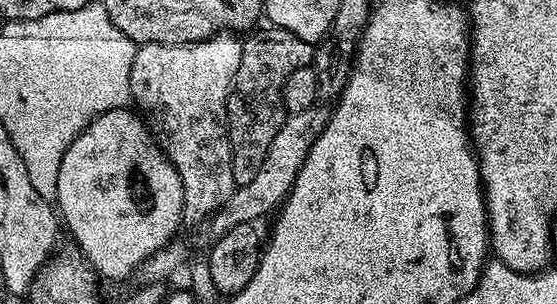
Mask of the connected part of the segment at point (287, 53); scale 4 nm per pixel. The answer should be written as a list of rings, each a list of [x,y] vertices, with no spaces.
[[[254,29],[241,43],[239,72],[235,72],[227,100],[231,168],[238,186],[255,180],[255,172],[259,164],[263,164],[263,156],[267,156],[275,132],[279,132],[287,117],[285,105],[281,103],[281,89],[287,76],[291,76],[295,68],[310,65],[314,56],[314,43],[299,40],[299,36],[286,30],[261,29]]]

